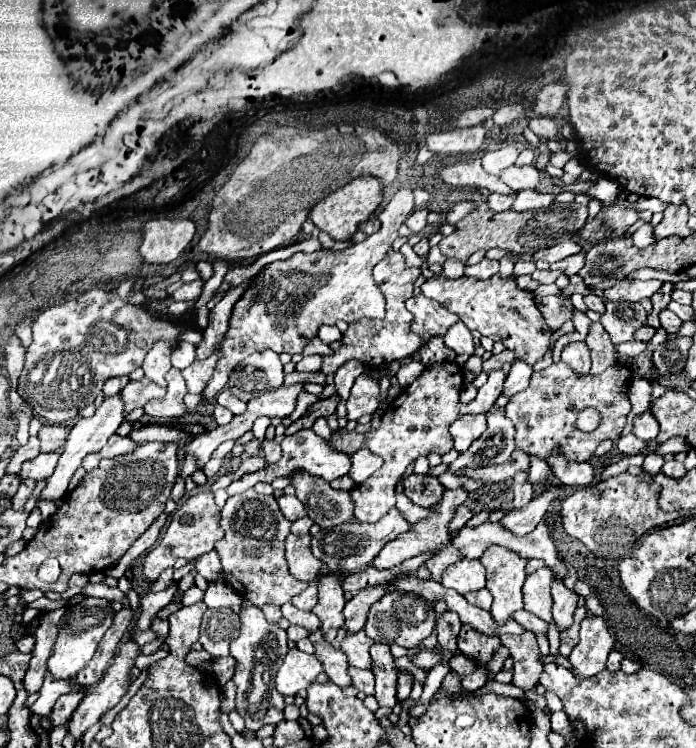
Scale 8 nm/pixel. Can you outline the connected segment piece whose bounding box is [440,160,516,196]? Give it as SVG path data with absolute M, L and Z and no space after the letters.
M464 160L458 162L454 166L448 166L440 172L442 180L452 184L452 186L464 186L464 188L488 188L490 192L498 192L498 194L508 194L508 196L516 196L516 192L512 192L510 186L506 186L498 176L492 176L488 172L484 172L480 160Z

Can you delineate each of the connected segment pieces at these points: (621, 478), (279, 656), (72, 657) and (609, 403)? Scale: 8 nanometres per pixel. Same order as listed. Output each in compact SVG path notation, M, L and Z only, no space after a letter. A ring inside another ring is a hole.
M628 472L588 486L584 490L576 490L562 502L564 530L570 536L578 538L598 558L628 556L634 546L634 540L638 540L644 532L678 520L678 514L668 514L660 510L658 494L660 490L656 482L638 482L638 478Z
M250 602L242 604L240 620L240 636L230 644L230 652L236 658L236 674L232 678L238 688L236 710L246 720L248 730L258 730L264 724L278 724L284 718L284 696L278 694L274 676L280 668L280 662L284 660L284 654L288 652L288 642L286 632L278 628L278 624L268 624L262 610L252 606Z
M86 598L82 604L70 606L66 610L66 616L62 618L62 626L58 630L58 638L52 648L52 656L48 660L48 670L56 680L70 680L74 678L94 656L98 642L102 640L104 632L112 624L112 606L108 600L102 598Z
M564 362L552 364L542 372L534 372L530 386L524 392L512 396L504 408L506 418L510 418L516 428L516 448L542 460L548 460L554 450L560 450L560 454L564 454L568 460L590 460L602 440L616 440L620 436L630 412L630 380L630 370L620 364L610 366L598 376L572 374ZM584 408L596 408L600 412L600 426L594 432L582 432L576 428L578 412Z

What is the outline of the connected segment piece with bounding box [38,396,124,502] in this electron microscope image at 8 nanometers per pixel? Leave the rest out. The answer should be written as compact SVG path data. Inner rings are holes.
M110 396L110 398L104 398L102 406L96 410L94 416L90 416L90 418L80 418L80 420L72 426L72 430L70 430L70 434L68 434L68 440L66 440L66 444L64 444L64 452L62 452L62 456L58 458L58 466L56 466L54 474L46 480L46 486L42 488L42 492L40 492L40 496L38 496L38 502L56 502L56 500L60 500L60 498L68 492L68 484L70 484L72 476L76 474L76 470L80 468L82 458L84 458L88 452L92 452L92 450L100 450L100 446L104 446L104 442L106 442L106 440L118 430L118 426L122 424L122 420L124 420L122 410L124 410L124 404L122 404L120 396Z

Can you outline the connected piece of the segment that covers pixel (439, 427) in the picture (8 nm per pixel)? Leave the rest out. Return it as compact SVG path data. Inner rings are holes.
M432 362L426 364L422 374L408 386L404 392L390 402L386 412L382 414L380 428L356 434L356 432L342 432L342 436L334 438L334 444L338 450L344 450L346 454L352 454L360 446L376 450L378 456L384 458L382 468L376 470L364 484L358 484L350 494L356 502L356 520L360 522L378 522L384 514L388 514L390 508L396 504L395 488L400 475L403 475L412 462L416 462L418 456L428 456L430 452L446 454L452 450L454 442L448 432L450 424L458 420L464 414L486 414L496 398L502 394L502 384L506 374L502 370L494 370L488 376L488 382L478 390L478 396L462 404L460 402L460 366L456 362Z

